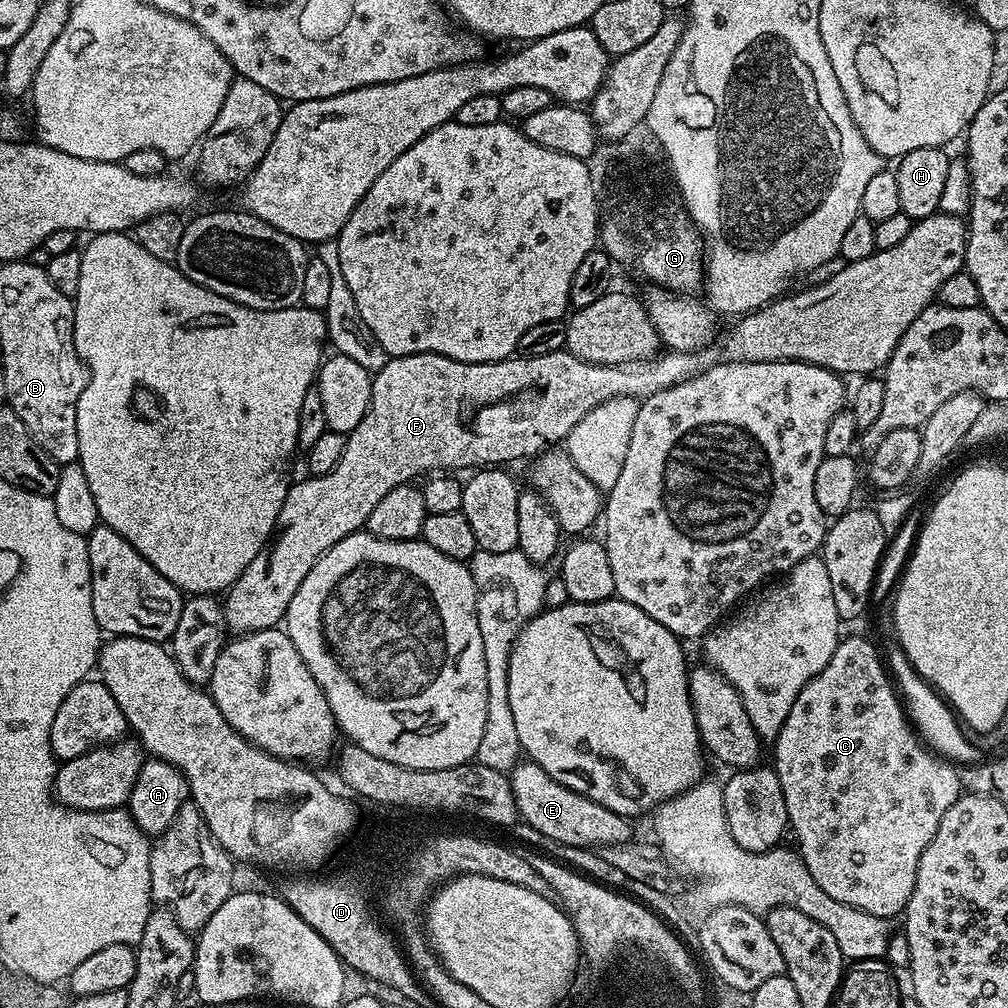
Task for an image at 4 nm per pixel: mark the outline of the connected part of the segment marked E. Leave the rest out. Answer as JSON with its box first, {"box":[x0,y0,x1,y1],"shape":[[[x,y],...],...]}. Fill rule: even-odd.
{"box":[510,762,633,850],"shape":[[[531,762],[517,763],[510,772],[510,779],[514,790],[514,800],[520,811],[519,819],[550,838],[553,845],[596,850],[603,845],[626,843],[633,839],[632,828],[628,825],[631,824],[629,817],[614,814],[614,810],[606,810],[606,806],[554,782],[554,778],[550,778],[550,774],[546,774],[546,770],[542,770],[542,766]]]}

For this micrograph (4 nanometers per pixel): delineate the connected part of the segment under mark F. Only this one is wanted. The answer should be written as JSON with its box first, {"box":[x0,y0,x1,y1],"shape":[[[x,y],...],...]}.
{"box":[223,211,968,634],"shape":[[[941,211],[936,212],[933,216],[928,216],[924,220],[915,221],[910,234],[906,234],[906,238],[902,238],[902,242],[898,242],[898,246],[881,248],[872,252],[870,258],[862,258],[858,262],[847,262],[843,266],[840,266],[844,268],[838,269],[829,280],[824,280],[821,284],[814,285],[813,288],[804,288],[801,292],[794,293],[793,296],[788,296],[789,294],[781,295],[779,298],[773,300],[772,303],[765,304],[764,307],[757,308],[754,312],[741,315],[737,319],[740,321],[725,336],[723,333],[719,339],[709,344],[707,348],[700,348],[697,352],[664,350],[653,356],[650,360],[635,360],[634,362],[626,362],[625,364],[591,364],[567,350],[555,352],[554,354],[542,354],[541,356],[517,355],[515,358],[495,360],[489,364],[458,362],[454,358],[446,358],[442,354],[434,354],[433,352],[391,357],[386,362],[386,366],[382,366],[382,370],[375,372],[372,377],[370,406],[366,410],[366,414],[362,414],[362,422],[358,422],[358,426],[354,426],[354,430],[347,433],[346,450],[342,450],[342,458],[338,458],[338,466],[334,466],[334,470],[330,470],[326,474],[308,476],[304,478],[301,484],[296,482],[289,487],[286,494],[286,502],[282,502],[282,510],[278,514],[276,531],[268,547],[258,554],[258,558],[254,558],[254,562],[250,562],[250,566],[246,566],[244,573],[234,581],[231,588],[227,589],[226,595],[223,597],[225,625],[231,631],[233,628],[233,633],[236,634],[247,634],[277,627],[283,621],[286,610],[290,606],[290,598],[294,598],[294,590],[298,590],[298,586],[302,586],[302,578],[306,578],[306,574],[310,574],[314,562],[318,562],[318,558],[322,558],[322,554],[326,554],[326,550],[330,550],[330,546],[342,542],[342,538],[361,531],[367,525],[374,506],[378,506],[378,502],[382,502],[382,498],[386,498],[386,494],[390,494],[390,490],[394,490],[398,485],[415,481],[417,479],[415,476],[420,476],[423,472],[426,472],[425,474],[432,474],[437,470],[454,470],[450,468],[476,470],[481,466],[508,466],[511,460],[526,459],[525,461],[527,461],[529,458],[535,458],[549,446],[559,445],[556,444],[559,440],[560,443],[567,441],[570,430],[574,430],[574,426],[578,426],[578,422],[582,422],[582,418],[586,418],[586,414],[590,414],[590,410],[594,410],[594,406],[598,406],[610,398],[618,398],[619,396],[635,396],[637,398],[653,396],[662,390],[673,388],[675,384],[681,384],[690,378],[694,378],[699,372],[705,372],[707,368],[712,368],[715,364],[729,364],[730,362],[801,360],[807,364],[817,364],[823,368],[829,368],[831,372],[837,374],[853,372],[856,378],[863,377],[865,374],[879,373],[884,365],[887,364],[890,354],[894,354],[894,346],[898,346],[902,334],[906,334],[906,330],[910,330],[910,322],[914,322],[914,318],[918,318],[918,314],[922,314],[922,310],[937,299],[942,282],[946,282],[946,278],[952,277],[953,274],[961,272],[964,267],[964,259],[966,258],[967,241],[968,226],[961,217],[951,216]]]}

